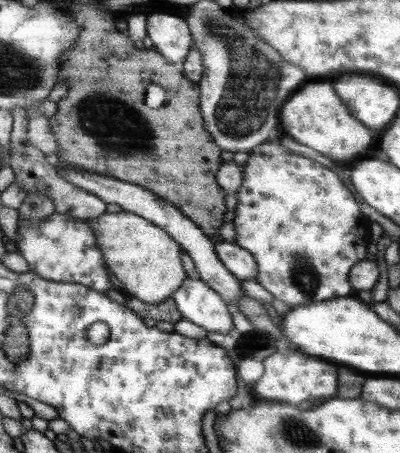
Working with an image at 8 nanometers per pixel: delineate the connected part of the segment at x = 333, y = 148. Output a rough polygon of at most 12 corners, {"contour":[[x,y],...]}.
{"contour":[[330,83],[284,103],[280,129],[324,157],[346,161],[370,129]]}

